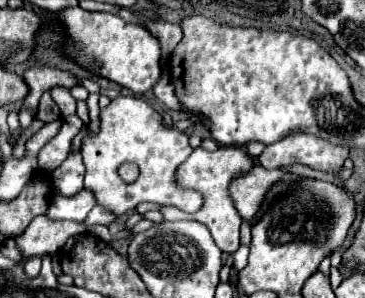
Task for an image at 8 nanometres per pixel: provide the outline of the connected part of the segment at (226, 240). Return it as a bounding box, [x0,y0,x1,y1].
[161,148,253,254]

